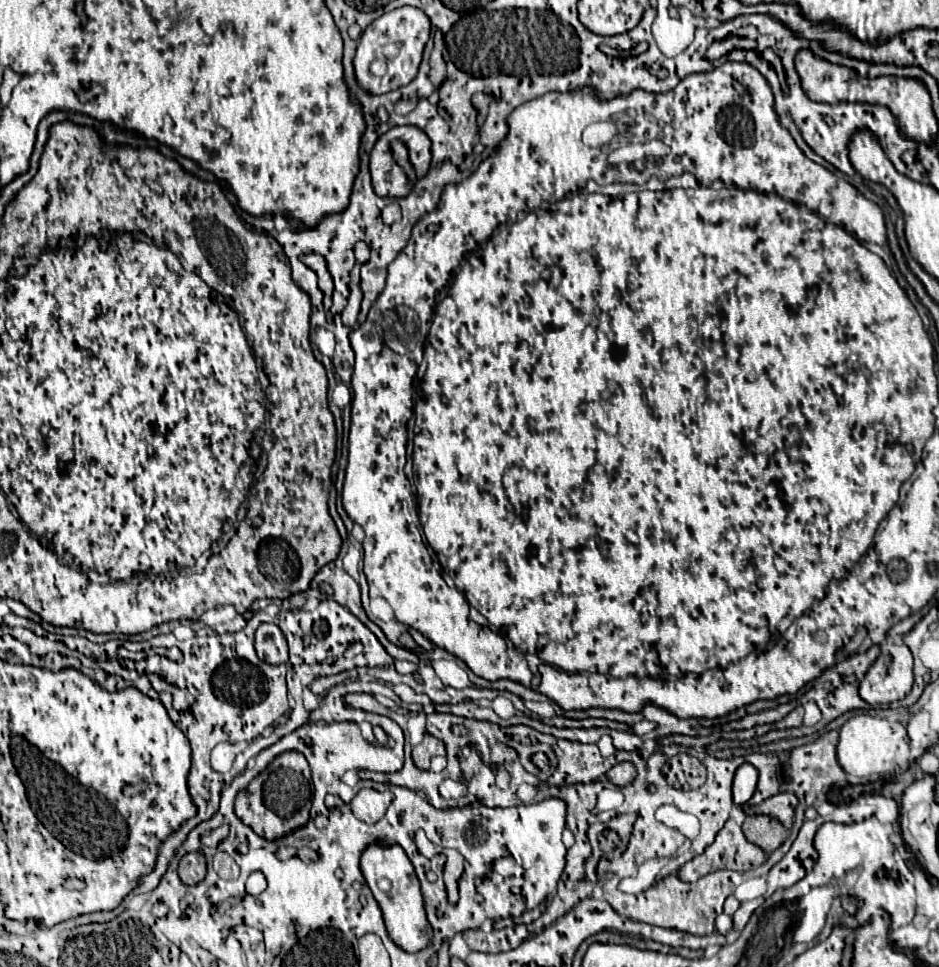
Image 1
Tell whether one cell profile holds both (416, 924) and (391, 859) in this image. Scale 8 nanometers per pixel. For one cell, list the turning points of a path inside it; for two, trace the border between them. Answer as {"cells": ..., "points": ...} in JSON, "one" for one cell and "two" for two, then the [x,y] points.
{"cells":"one","points":[[402,889]]}

